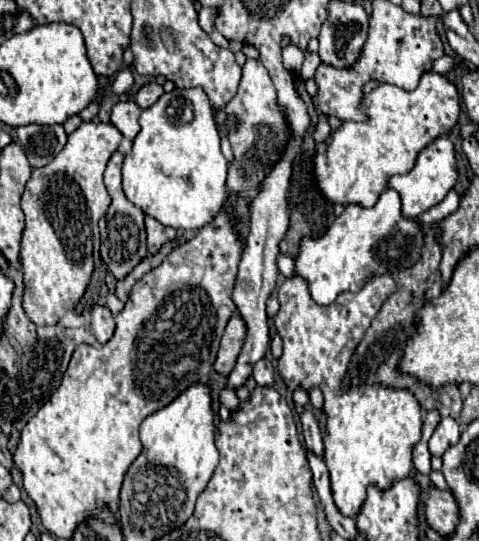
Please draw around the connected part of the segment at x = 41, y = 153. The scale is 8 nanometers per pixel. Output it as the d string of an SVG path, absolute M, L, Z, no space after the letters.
M63 125L17 127L17 137L31 167L45 167L65 147L67 141Z

